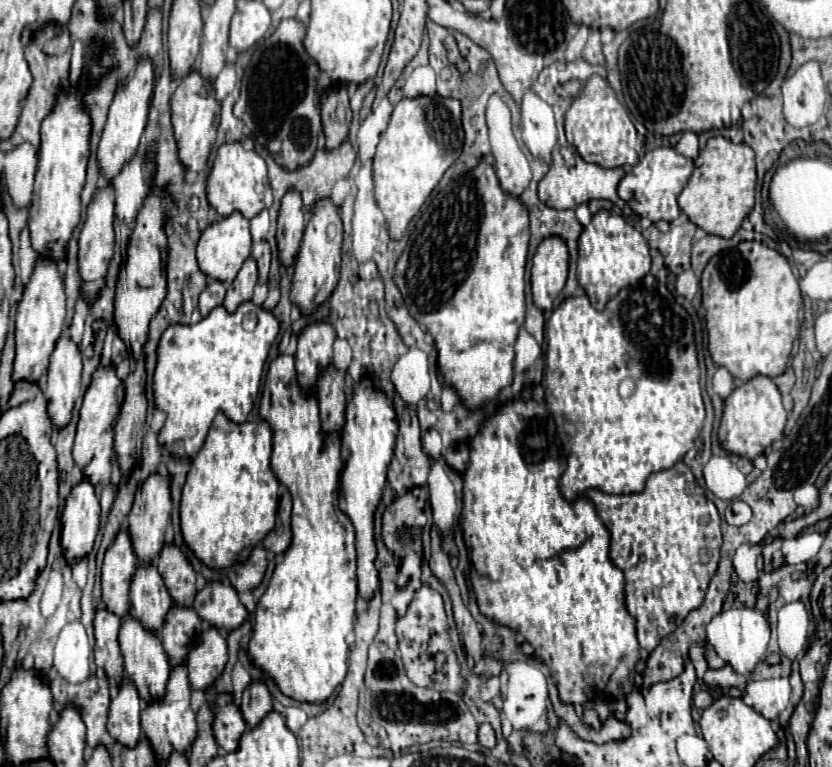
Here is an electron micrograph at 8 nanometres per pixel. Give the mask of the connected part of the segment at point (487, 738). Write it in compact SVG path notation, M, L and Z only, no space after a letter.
M481 723L479 725L479 743L483 745L483 747L487 747L487 749L493 749L495 747L495 731L493 731L493 727L489 725L489 723Z

